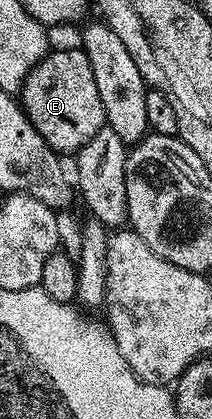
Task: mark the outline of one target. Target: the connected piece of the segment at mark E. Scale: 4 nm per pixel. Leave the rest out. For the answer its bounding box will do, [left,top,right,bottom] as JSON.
[18,48,106,155]

